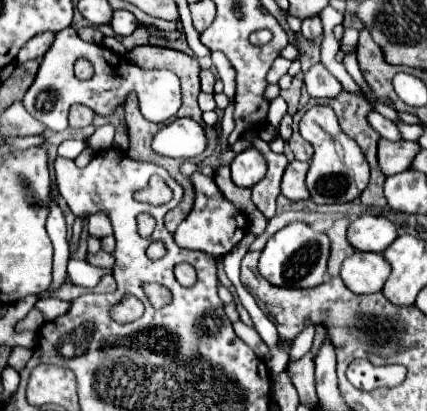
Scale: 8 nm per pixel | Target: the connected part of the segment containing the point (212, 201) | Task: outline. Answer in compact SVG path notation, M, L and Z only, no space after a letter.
M195 172L191 176L191 180L195 184L195 206L193 206L191 214L177 226L175 242L179 242L179 248L201 250L201 252L207 252L215 258L221 258L243 238L245 228L247 228L247 218L241 214L241 224L237 222L239 220L239 210L223 198L223 194L219 192L213 178L207 178L203 174Z

